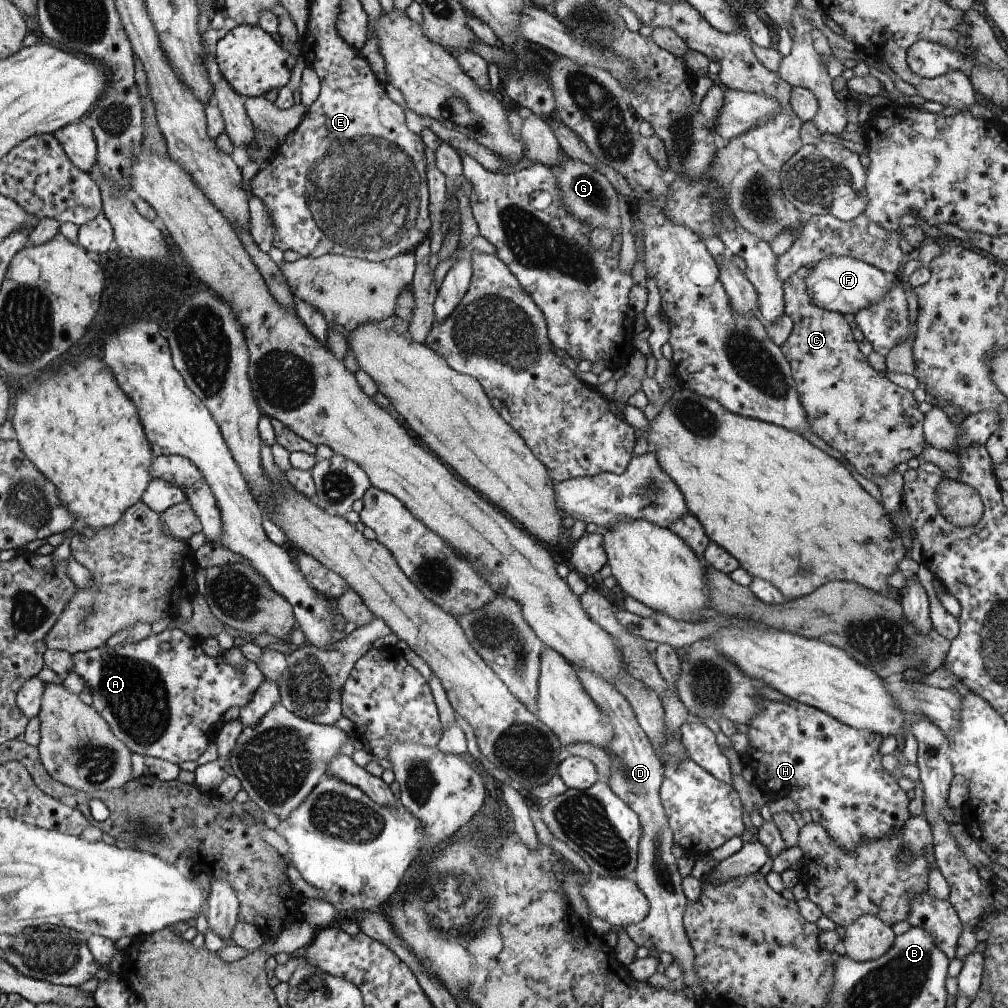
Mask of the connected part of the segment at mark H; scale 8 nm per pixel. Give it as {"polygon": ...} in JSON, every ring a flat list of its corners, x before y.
{"polygon":[[764,700,761,711,754,719,749,720,746,726,748,726,748,735,746,736,749,740,750,748,743,758,745,764,753,769,752,784,756,785,769,800,775,801,784,797,792,798,792,800,798,804,800,812,809,810,813,821,820,823,835,842,846,850,853,851,860,845,868,844,870,839,879,839,884,835,889,835,892,831,901,831,906,819,910,818,910,800,906,795,907,792,898,785,897,778,884,770,880,763,882,756,878,751,878,747,883,740,883,736,880,736,878,733,852,728,851,726,836,720,833,716,814,708,813,706,801,703,800,701,780,703]]}

